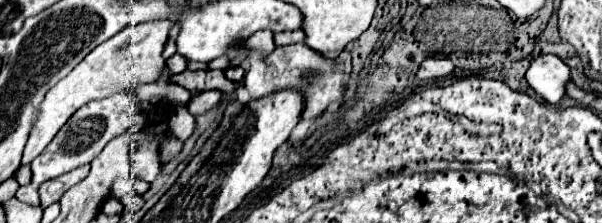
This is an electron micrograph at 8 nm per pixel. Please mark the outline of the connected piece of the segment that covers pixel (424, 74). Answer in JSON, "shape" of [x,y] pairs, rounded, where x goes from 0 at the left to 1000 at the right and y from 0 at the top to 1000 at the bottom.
{"shape":[[[709,260],[696,323],[693,323],[693,350],[699,359],[713,359],[713,350],[733,350],[733,341],[743,341],[752,323],[752,278],[743,269],[743,260]]]}

